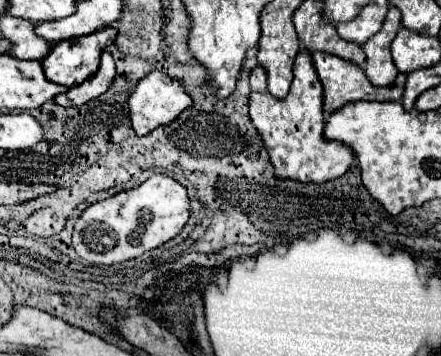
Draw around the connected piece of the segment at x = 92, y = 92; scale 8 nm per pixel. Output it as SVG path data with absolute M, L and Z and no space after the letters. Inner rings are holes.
M105 49L101 55L101 63L99 69L95 71L95 75L91 75L89 79L85 79L85 83L81 85L73 85L67 89L67 93L53 97L53 101L61 107L77 107L83 105L95 97L99 97L103 91L107 91L111 79L115 77L115 63L111 53Z

